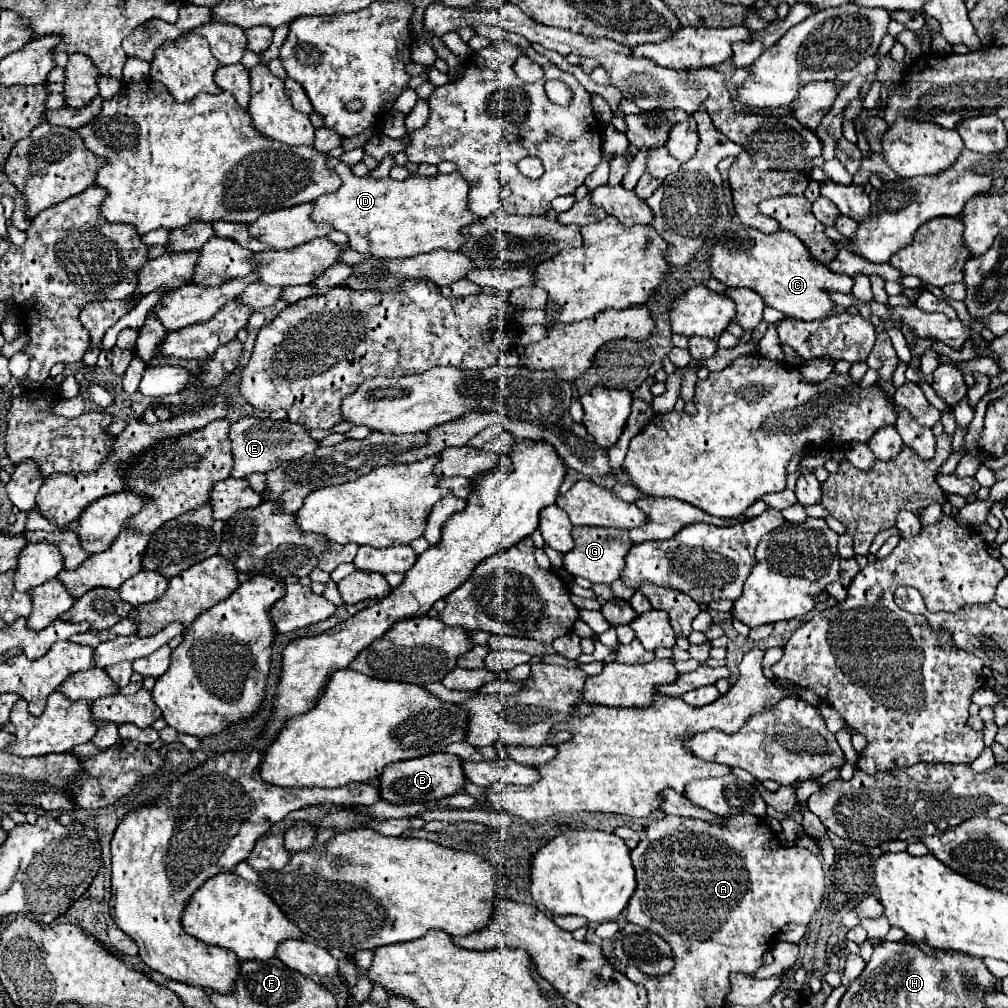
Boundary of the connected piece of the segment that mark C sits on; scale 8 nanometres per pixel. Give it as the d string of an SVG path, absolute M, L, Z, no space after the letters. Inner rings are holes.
M740 229L738 235L724 235L722 239L716 239L710 245L708 267L712 277L722 285L752 289L768 307L774 307L784 315L802 321L832 317L834 303L824 293L824 289L850 293L854 283L850 277L836 275L824 263L814 261L802 241L782 229L776 233Z

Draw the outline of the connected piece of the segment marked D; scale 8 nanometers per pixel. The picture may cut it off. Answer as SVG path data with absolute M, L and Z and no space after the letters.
M344 163L336 165L334 171L342 179L342 185L334 193L316 197L312 221L328 223L332 229L346 233L350 249L358 253L404 259L436 249L456 251L468 241L460 229L478 221L466 207L470 187L458 171L436 177L408 177L406 181L356 177Z

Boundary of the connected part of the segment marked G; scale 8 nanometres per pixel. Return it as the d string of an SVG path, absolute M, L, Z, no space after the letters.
M574 527L572 529L574 547L562 555L562 567L574 577L584 577L592 583L612 583L620 579L620 571L624 569L624 557L632 547L626 529L612 527Z

